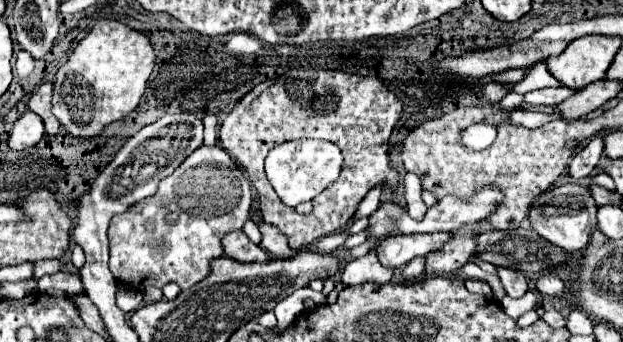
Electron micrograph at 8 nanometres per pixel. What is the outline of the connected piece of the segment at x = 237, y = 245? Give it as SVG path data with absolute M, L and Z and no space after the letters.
M241 230L227 234L227 238L223 238L223 248L225 248L225 254L237 262L267 262L269 260L269 254L257 244L253 244Z

